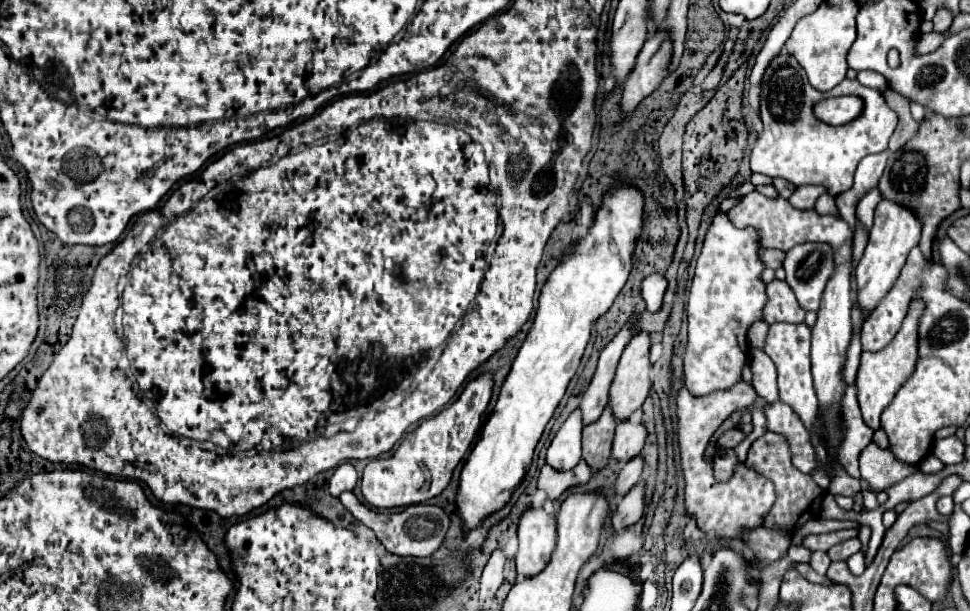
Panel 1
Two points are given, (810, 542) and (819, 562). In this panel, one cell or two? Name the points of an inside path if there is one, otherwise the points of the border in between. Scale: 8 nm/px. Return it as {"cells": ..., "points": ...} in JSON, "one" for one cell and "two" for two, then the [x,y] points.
{"cells":"two","points":[[813,552],[823,551],[830,553]]}

